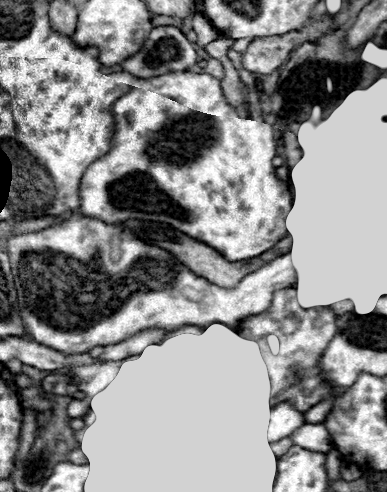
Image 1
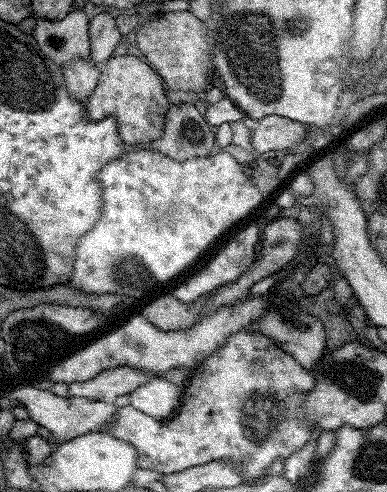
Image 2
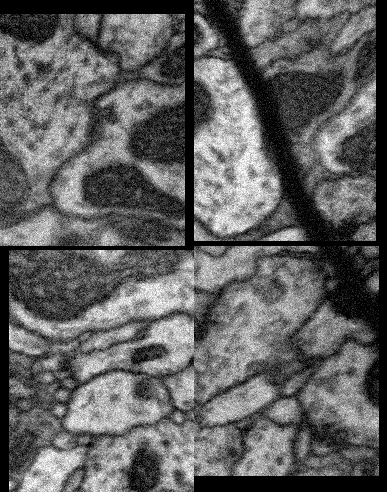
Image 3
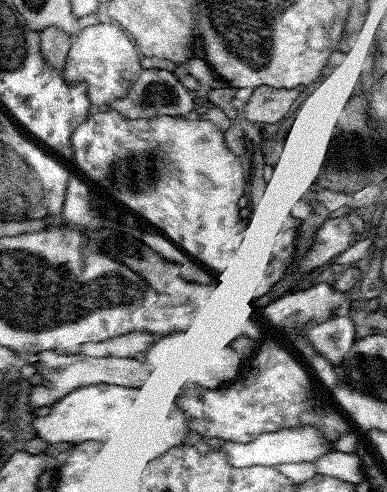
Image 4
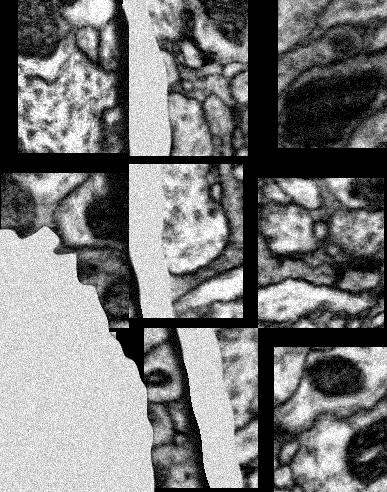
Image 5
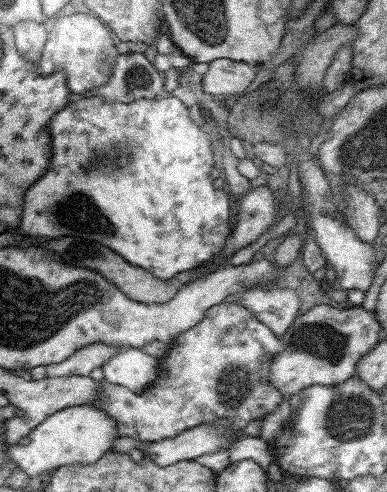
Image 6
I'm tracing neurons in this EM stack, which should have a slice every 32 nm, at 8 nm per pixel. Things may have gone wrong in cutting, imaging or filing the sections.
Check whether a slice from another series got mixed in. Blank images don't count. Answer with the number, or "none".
none

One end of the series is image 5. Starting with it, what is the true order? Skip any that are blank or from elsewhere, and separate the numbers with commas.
5, 3, 1, 4, 6, 2

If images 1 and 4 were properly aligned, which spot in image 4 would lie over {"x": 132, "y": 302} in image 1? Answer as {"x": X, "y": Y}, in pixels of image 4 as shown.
{"x": 93, "y": 313}

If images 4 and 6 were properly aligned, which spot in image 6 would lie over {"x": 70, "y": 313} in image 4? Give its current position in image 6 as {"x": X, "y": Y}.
{"x": 48, "y": 323}

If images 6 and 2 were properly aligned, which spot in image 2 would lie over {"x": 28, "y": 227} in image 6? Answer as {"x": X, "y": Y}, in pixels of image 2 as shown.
{"x": 77, "y": 279}

